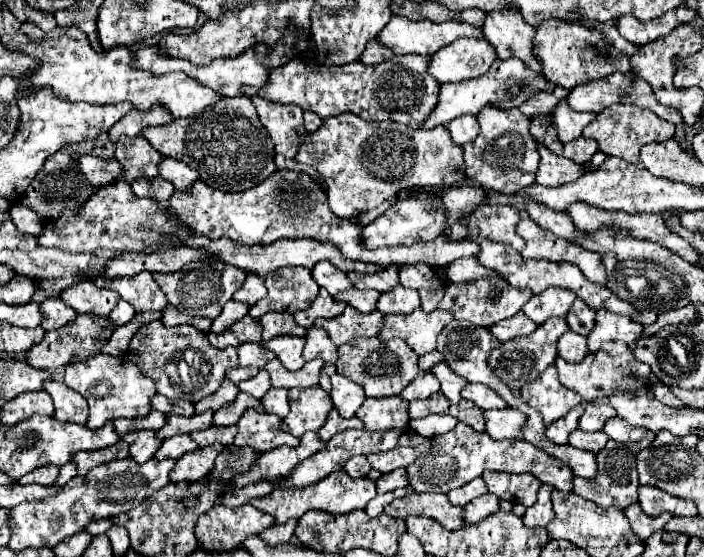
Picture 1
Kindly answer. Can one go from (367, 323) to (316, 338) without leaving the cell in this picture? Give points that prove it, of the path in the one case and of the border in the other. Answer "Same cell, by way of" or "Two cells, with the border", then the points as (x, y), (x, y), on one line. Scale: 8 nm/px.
Two cells, with the border (314, 326), (325, 329), (325, 331), (328, 333), (329, 339), (337, 347)

